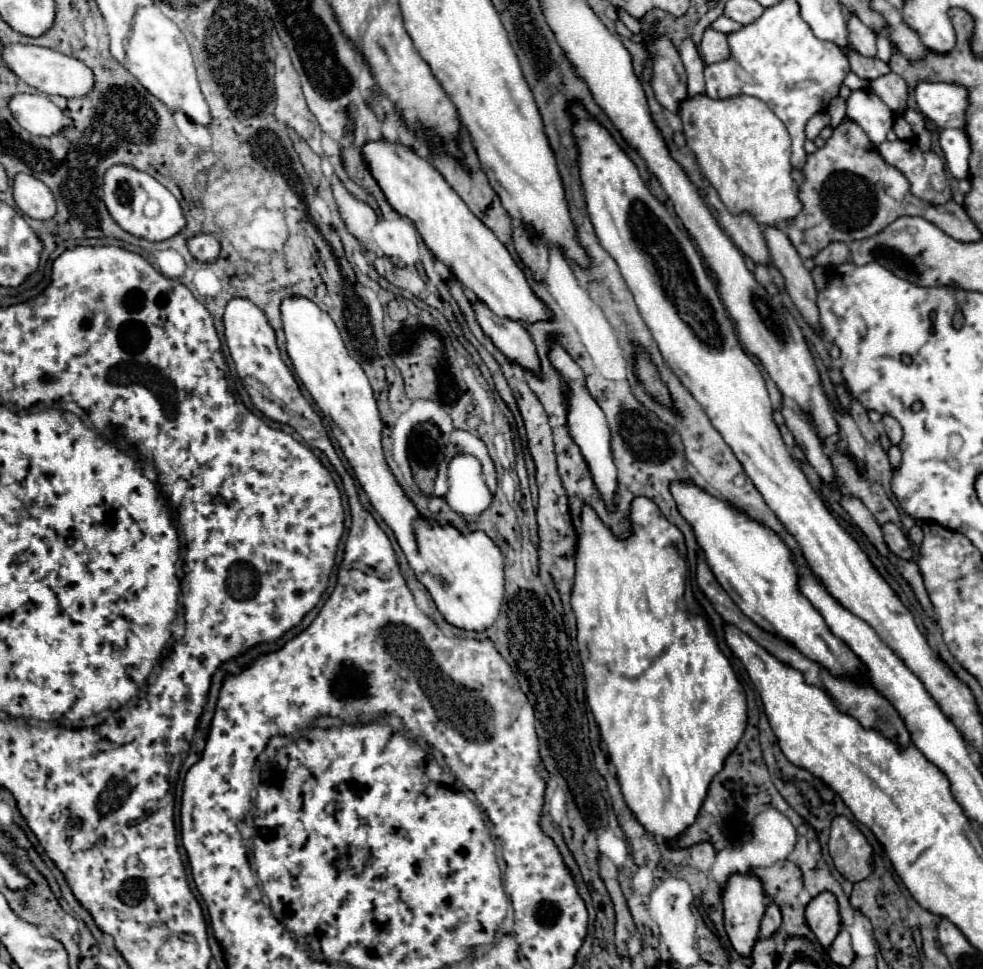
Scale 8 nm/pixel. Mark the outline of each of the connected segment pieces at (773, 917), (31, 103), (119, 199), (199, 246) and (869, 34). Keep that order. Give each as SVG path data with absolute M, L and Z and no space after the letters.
M770 903L766 907L766 913L762 917L762 925L760 925L760 939L770 939L778 929L780 929L780 923L782 923L782 917L780 917L780 911L774 903Z
M18 93L10 97L8 109L12 111L14 119L18 119L18 123L32 135L54 135L70 125L64 113L44 95Z
M126 165L110 167L110 171L106 171L104 175L102 191L104 191L102 199L112 219L124 231L136 237L144 237L150 241L164 241L176 235L186 225L178 199L162 183L158 183L152 175L138 171L136 167L126 167Z
M212 233L192 235L186 243L188 243L188 251L198 261L214 261L218 257L218 253L220 253L220 243Z
M858 17L848 19L848 44L854 51L874 57L877 52L876 36L870 27L866 27Z

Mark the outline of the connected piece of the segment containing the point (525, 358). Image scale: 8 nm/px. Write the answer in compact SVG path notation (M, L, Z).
M478 297L470 299L470 305L474 307L474 315L482 327L482 331L494 341L494 345L510 359L522 365L524 369L530 369L538 373L540 361L536 355L536 347L524 329L522 323L506 317L496 317L486 303L482 303Z

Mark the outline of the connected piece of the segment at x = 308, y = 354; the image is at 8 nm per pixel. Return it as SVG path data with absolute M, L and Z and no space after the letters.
M300 295L282 299L280 317L286 333L286 351L296 375L328 419L358 483L366 491L378 515L394 531L394 537L402 547L412 571L432 595L442 617L450 625L466 631L484 631L486 627L492 627L494 619L498 619L500 605L504 603L505 569L500 549L482 531L462 535L450 525L440 527L436 523L432 529L430 521L418 515L416 507L406 497L384 461L384 425L372 395L372 387L362 367L348 355L332 317L326 315L326 311L322 311L312 299Z

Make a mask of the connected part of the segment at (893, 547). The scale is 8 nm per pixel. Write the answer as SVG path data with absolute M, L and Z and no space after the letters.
M886 523L882 527L882 533L884 533L884 541L886 541L886 545L892 553L896 553L902 559L912 559L914 557L914 551L912 551L906 535L902 533L902 529L896 523Z

